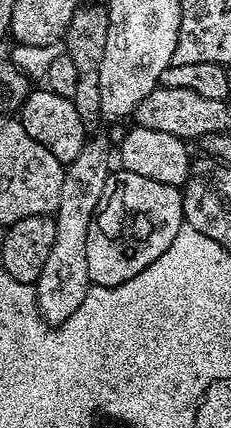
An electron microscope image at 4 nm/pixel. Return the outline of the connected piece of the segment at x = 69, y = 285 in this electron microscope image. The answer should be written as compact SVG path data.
M95 138L88 139L81 154L77 154L72 164L66 165L61 182L59 206L53 213L55 222L53 250L49 250L45 270L41 270L41 278L33 286L39 313L43 316L44 324L48 326L65 323L73 314L73 310L77 310L77 306L85 302L87 289L92 287L89 262L85 262L85 242L91 219L99 209L108 175L107 144Z

